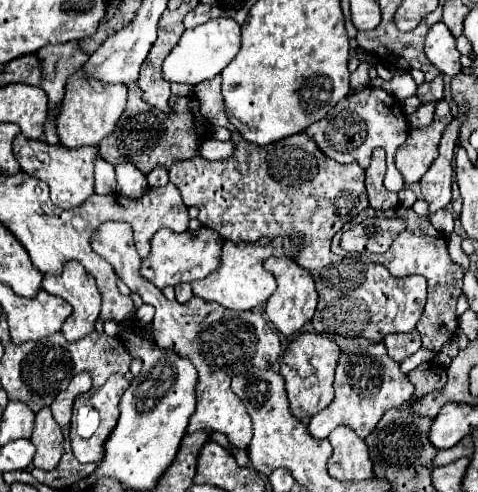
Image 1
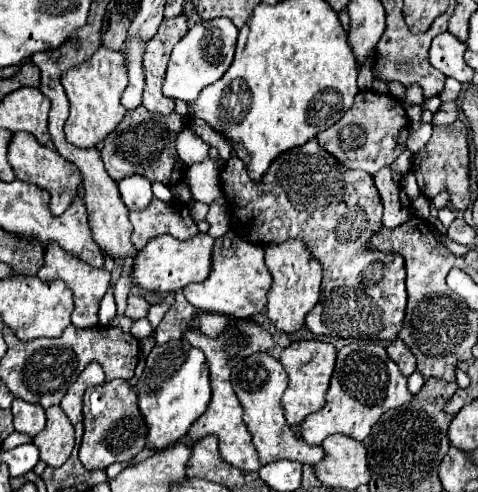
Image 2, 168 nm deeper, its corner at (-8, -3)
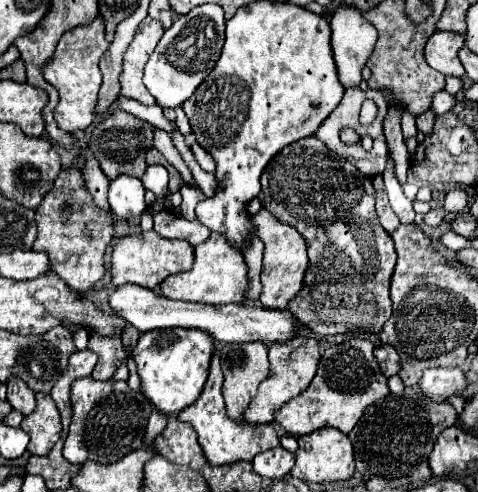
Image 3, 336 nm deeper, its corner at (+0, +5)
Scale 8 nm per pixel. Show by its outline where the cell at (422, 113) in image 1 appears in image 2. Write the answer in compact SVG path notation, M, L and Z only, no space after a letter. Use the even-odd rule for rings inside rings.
M445 102L448 106L441 106L438 112L434 113L432 125L433 126L447 126L458 119L459 110L455 102Z

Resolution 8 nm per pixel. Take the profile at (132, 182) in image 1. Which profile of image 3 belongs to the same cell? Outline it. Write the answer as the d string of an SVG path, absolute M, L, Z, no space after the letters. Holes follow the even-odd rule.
M118 176L110 182L108 202L118 220L126 220L128 216L140 216L146 210L144 194L146 188L142 180L134 176Z

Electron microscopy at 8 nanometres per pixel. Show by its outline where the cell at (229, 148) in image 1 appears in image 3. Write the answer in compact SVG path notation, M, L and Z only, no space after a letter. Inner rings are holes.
M118 96L118 98L116 98L116 104L118 104L124 112L130 112L130 114L134 114L136 118L142 118L142 120L146 120L146 122L152 122L156 128L166 130L170 136L178 130L178 128L176 128L176 122L170 122L170 120L162 114L162 108L160 108L160 106L142 106L140 102L128 100L128 98L124 98L124 96Z

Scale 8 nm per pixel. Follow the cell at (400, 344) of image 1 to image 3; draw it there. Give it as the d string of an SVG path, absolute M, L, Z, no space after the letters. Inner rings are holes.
M380 344L376 350L374 350L378 362L380 362L380 370L384 376L394 376L400 372L400 358L398 358L398 352L392 348L392 346L386 346L386 344Z

